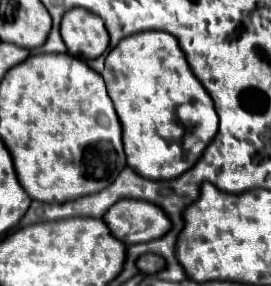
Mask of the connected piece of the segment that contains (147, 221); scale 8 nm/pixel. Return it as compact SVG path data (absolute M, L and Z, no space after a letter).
M119 201L103 215L103 221L111 235L125 245L157 239L171 225L163 217L163 211L147 205L147 201Z

